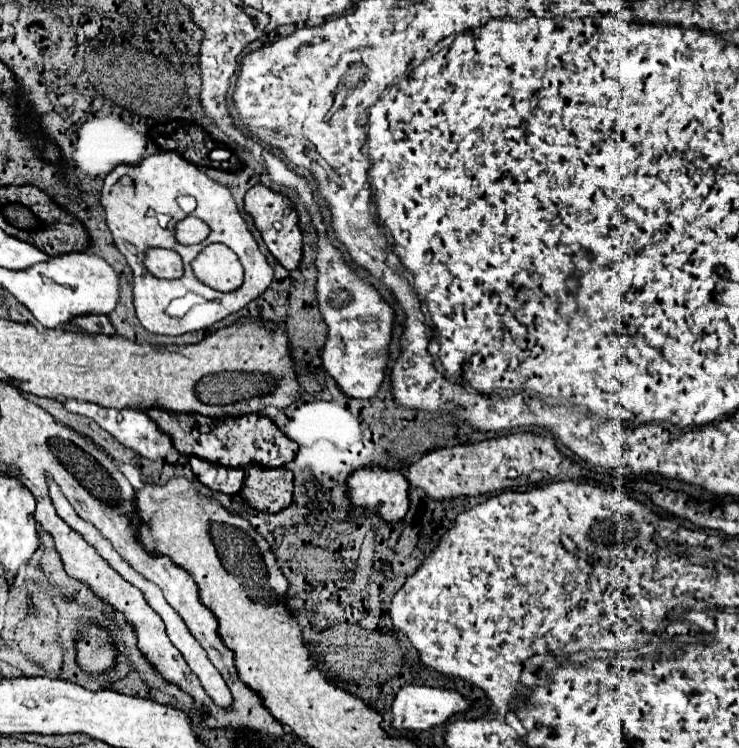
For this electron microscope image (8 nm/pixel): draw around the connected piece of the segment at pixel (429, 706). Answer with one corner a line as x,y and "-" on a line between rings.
404,686
396,692
394,696
394,704
392,704
392,728
396,730
412,730
412,732
420,732
420,730
428,730
436,724
446,722
452,714
456,712
464,712
468,708
468,700
464,696
460,696
454,690
444,690
444,688
430,688
430,686

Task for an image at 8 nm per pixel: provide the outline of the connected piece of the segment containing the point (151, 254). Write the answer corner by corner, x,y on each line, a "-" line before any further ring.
148,248
144,256
144,264
156,278
180,278
184,274
180,254
172,250

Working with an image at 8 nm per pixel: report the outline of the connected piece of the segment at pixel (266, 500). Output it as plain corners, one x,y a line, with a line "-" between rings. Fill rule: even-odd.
246,468
246,486
240,490
244,502
268,514
276,514
292,502
292,472
286,468

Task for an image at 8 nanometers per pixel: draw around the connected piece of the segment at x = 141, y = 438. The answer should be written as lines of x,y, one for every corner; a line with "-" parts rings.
62,400
62,406
68,410
68,412
74,412
74,414
80,414
80,416
88,416
92,418
102,430
110,432
122,446
134,450
138,456
144,456
148,460
160,460
168,454
168,442
170,442
170,436
162,434
158,430
158,426
140,410
132,410
132,408
122,408
122,410
116,410
116,408
104,408
104,406
98,406
98,404
92,404
92,402
80,402
80,400

